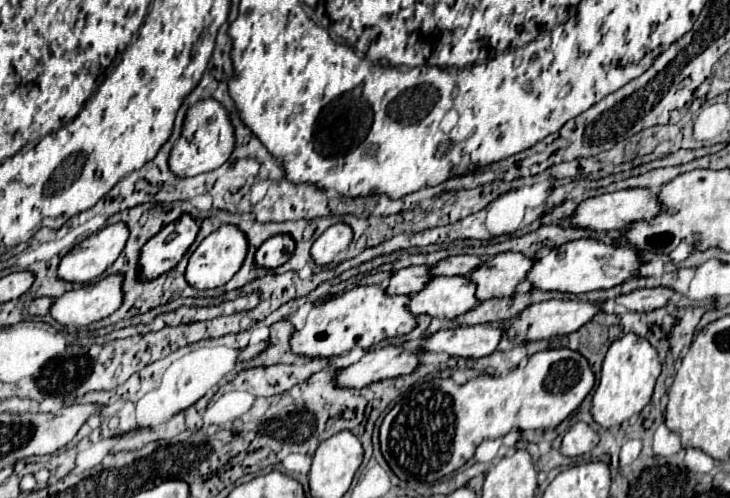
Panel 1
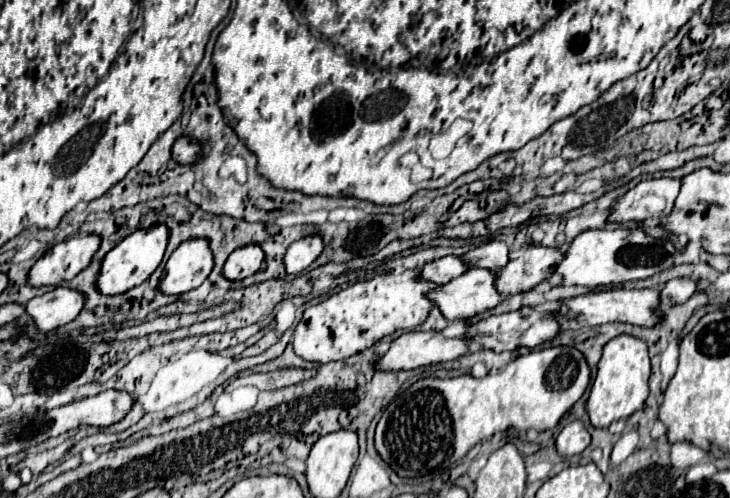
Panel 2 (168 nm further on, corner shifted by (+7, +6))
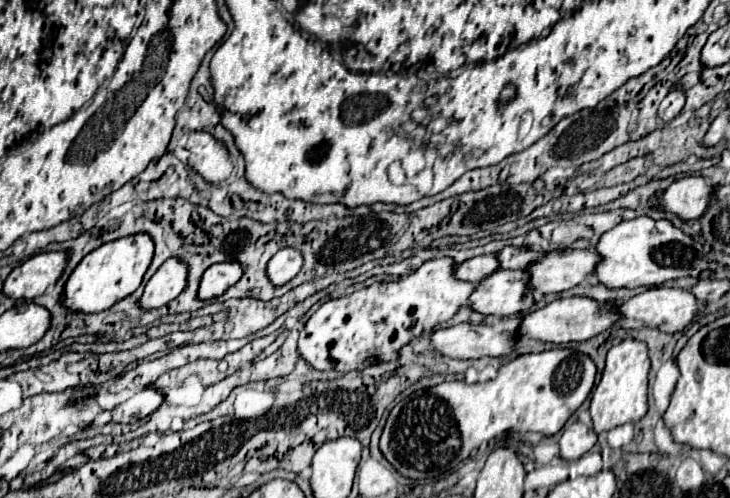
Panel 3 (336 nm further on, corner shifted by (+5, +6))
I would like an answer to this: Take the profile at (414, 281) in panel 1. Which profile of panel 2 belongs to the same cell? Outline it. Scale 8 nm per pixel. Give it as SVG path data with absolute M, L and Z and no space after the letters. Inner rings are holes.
M444 256L444 258L438 258L438 260L426 262L420 268L418 280L444 284L444 282L450 282L452 278L460 276L462 272L466 272L466 266L462 264L462 260L458 256Z

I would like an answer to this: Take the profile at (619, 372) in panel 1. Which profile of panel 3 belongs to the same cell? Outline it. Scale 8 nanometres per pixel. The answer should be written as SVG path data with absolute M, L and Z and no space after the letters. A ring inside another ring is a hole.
M626 338L624 342L608 350L606 368L602 372L600 384L592 394L592 404L590 404L590 414L596 434L608 432L626 422L638 422L648 412L648 400L646 400L648 370L650 370L650 358L644 342Z

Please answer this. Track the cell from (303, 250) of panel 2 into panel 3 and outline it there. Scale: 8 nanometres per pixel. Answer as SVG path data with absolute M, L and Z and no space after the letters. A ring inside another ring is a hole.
M282 248L266 264L266 276L270 284L284 286L300 272L300 268L302 268L302 254L294 248Z

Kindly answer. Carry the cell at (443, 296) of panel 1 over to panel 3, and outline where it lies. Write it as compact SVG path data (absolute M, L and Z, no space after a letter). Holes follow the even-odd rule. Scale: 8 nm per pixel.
M498 270L478 282L470 296L470 306L480 314L518 314L534 304L528 270Z

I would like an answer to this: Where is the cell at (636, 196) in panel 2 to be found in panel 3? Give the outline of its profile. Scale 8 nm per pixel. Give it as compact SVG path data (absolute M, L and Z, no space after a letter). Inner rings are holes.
M686 176L676 180L670 188L662 192L662 208L674 212L684 220L698 220L706 212L714 186L710 186L702 176Z

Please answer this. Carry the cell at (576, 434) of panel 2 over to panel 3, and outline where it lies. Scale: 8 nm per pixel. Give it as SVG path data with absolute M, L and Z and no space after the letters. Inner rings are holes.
M574 422L570 424L560 438L560 456L564 460L578 460L582 454L586 454L596 444L596 434L592 428Z

